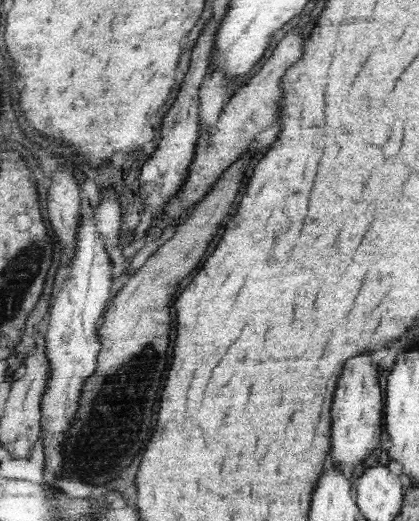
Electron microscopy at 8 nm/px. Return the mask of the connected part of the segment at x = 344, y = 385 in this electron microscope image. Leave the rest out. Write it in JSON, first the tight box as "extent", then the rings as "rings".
{"extent":[329,354,386,472],"rings":[[[360,354],[358,358],[350,358],[350,362],[346,362],[342,378],[338,380],[338,394],[334,394],[334,438],[329,462],[338,465],[344,472],[352,472],[358,464],[364,464],[365,458],[380,444],[386,405],[384,390],[380,386],[380,370],[372,362],[372,354]]]}

